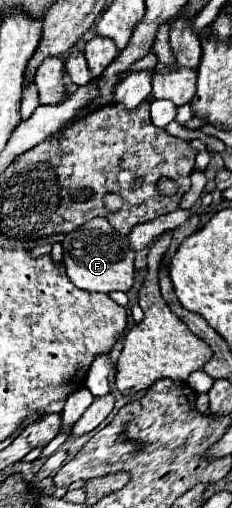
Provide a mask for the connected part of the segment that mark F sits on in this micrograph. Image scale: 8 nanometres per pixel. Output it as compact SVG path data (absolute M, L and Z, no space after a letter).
M93 218L83 226L69 232L63 240L63 266L67 268L69 280L89 292L127 292L133 286L135 278L135 250L129 246L129 238L121 236L111 228L105 218Z

